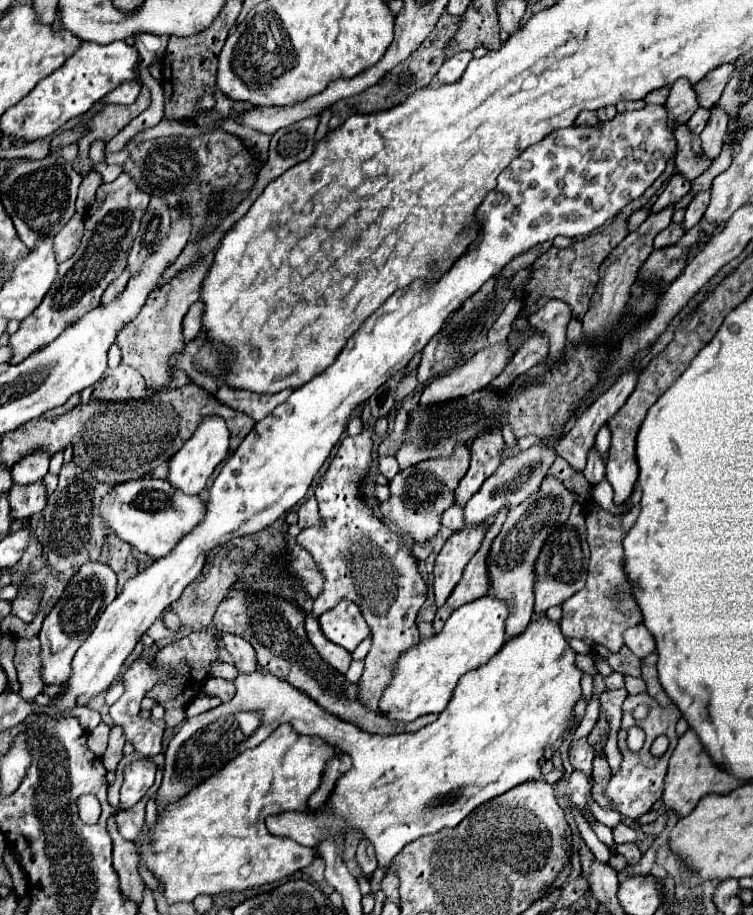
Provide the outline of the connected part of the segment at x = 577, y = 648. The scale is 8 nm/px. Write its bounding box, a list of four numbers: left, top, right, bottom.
[567,638,596,658]

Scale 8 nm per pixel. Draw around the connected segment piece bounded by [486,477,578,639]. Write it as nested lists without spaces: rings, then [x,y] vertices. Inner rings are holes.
[[[546,477],[536,493],[522,501],[520,505],[512,507],[506,515],[502,531],[492,541],[492,547],[486,557],[486,569],[488,579],[492,585],[492,593],[496,597],[502,597],[510,605],[510,617],[508,617],[508,639],[522,633],[526,625],[532,619],[534,609],[534,567],[536,559],[544,547],[546,537],[554,531],[556,523],[566,523],[572,507],[578,503],[578,495],[564,487],[564,483],[556,477]]]

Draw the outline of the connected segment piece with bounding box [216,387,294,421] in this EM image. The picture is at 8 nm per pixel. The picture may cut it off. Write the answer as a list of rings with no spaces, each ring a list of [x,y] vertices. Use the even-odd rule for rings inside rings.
[[[220,387],[216,399],[232,409],[238,409],[250,415],[254,421],[264,419],[274,407],[284,403],[294,390],[284,389],[280,393],[252,393],[252,391],[232,391],[228,387]]]

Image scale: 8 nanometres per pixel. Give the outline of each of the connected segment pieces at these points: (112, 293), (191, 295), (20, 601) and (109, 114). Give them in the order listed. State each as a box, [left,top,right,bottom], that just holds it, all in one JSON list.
[[102,271,130,305],[116,261,206,391],[12,589,40,623],[72,87,150,175]]

